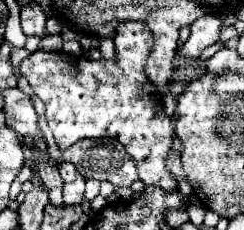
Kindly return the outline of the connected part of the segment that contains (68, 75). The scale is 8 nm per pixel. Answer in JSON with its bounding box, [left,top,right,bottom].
[21,21,177,191]

